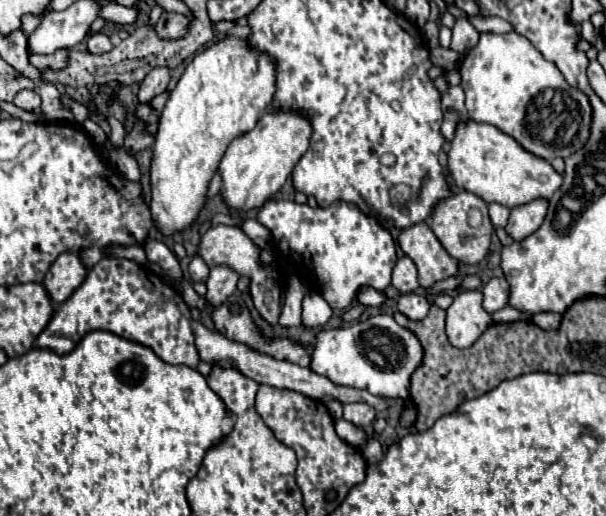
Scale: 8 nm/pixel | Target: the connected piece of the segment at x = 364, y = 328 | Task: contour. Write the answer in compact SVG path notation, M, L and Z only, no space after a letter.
M376 315L346 327L318 333L310 369L328 377L336 385L368 389L378 397L408 399L410 375L422 363L422 345L408 329L400 327L390 315Z

